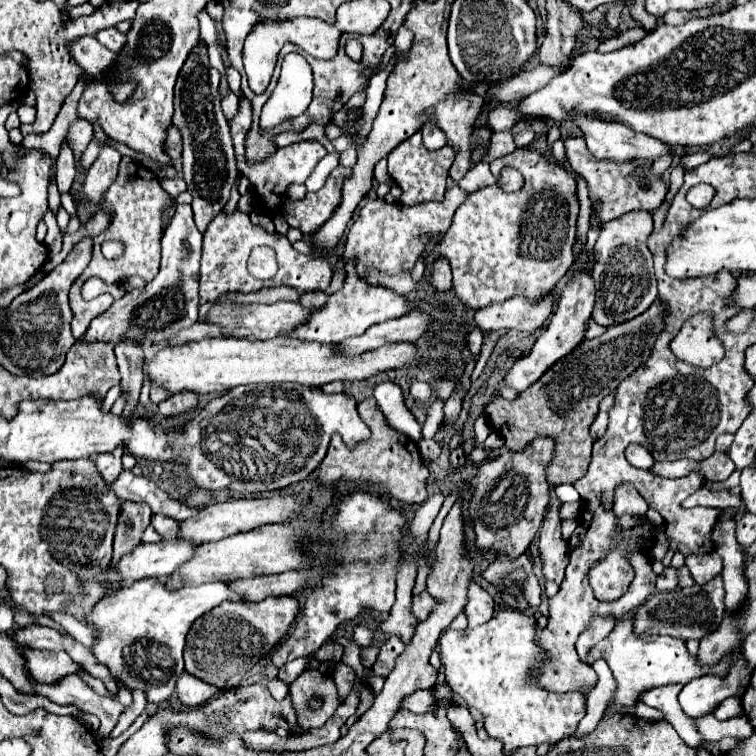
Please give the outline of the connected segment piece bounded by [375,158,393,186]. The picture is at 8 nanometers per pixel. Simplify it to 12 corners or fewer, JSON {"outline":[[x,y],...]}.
{"outline":[[387,160],[377,162],[375,180],[393,186],[387,174]]}

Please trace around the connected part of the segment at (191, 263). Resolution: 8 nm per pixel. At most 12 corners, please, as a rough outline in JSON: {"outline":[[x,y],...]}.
{"outline":[[177,204],[161,270],[79,342],[163,344],[197,322],[203,234]]}

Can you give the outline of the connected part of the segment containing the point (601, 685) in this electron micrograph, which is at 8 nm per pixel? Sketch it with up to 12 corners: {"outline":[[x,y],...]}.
{"outline":[[595,660],[599,682],[587,696],[587,716],[577,724],[577,738],[599,724],[617,692],[605,660]]}

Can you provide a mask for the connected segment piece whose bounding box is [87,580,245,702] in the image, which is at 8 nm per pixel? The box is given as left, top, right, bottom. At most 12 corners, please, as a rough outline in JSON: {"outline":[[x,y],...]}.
{"outline":[[137,580],[99,600],[93,654],[149,702],[173,694],[193,620],[227,582]]}

